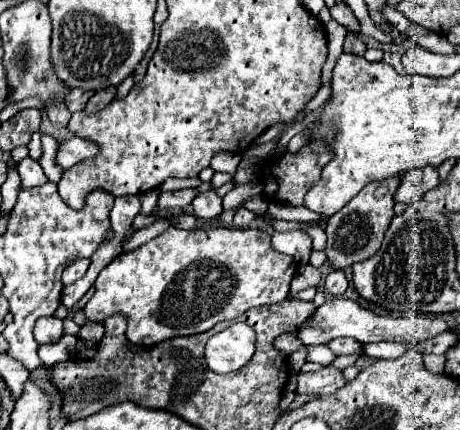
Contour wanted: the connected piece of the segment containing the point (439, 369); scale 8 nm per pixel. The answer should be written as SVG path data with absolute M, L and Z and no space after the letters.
M425 354L425 368L429 368L433 374L443 374L443 356Z

